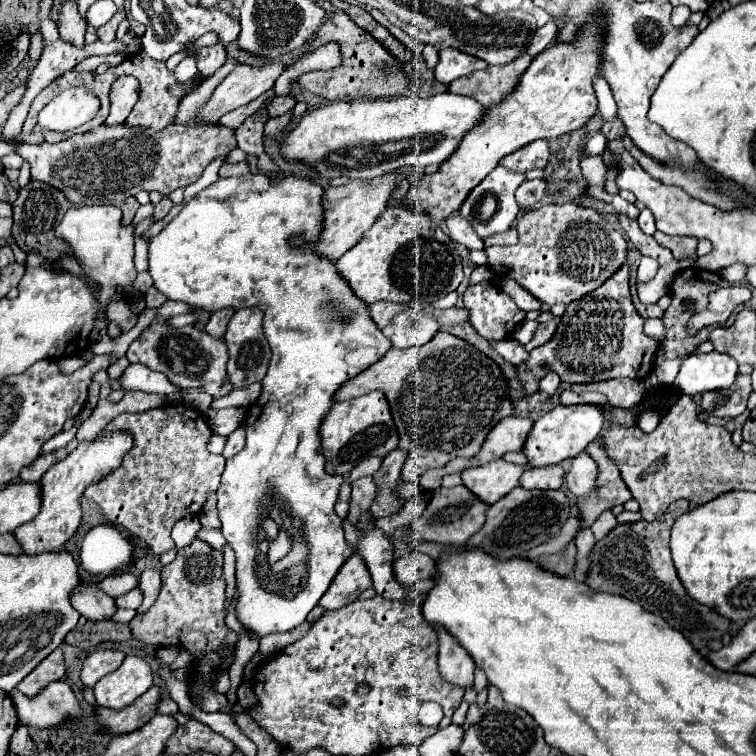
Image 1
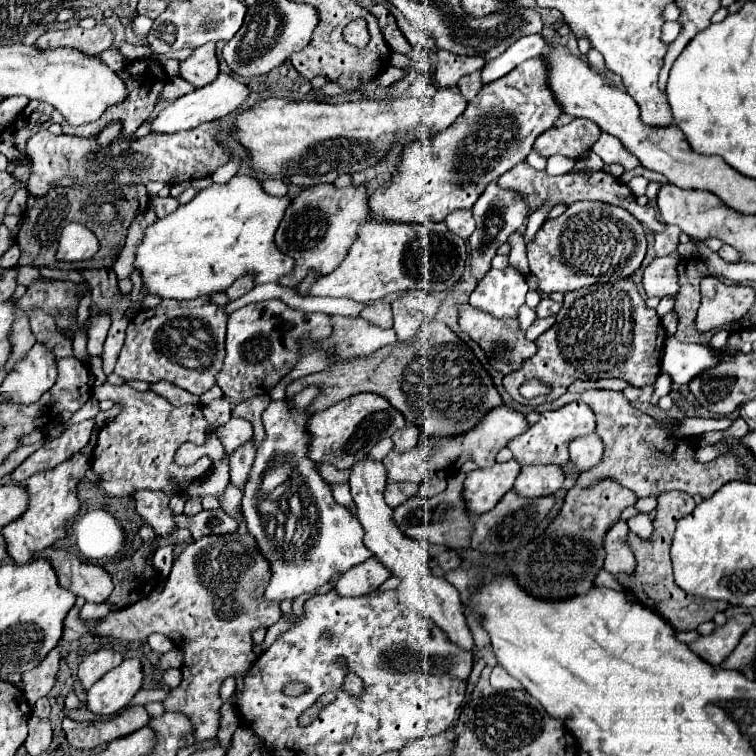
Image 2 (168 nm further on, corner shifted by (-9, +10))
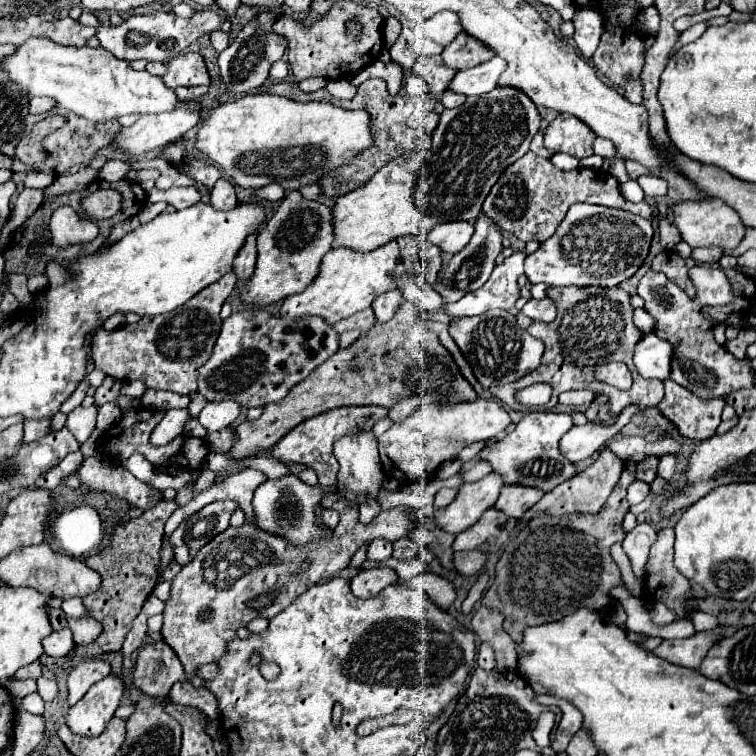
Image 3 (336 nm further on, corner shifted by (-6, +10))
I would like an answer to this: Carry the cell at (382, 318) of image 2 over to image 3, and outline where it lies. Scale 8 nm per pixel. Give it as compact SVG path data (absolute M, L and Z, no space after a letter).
M368 308L368 310L362 310L362 312L356 312L356 314L352 314L350 318L344 318L344 320L340 320L340 322L336 322L332 328L338 332L338 334L342 334L342 332L346 332L346 330L354 330L354 328L360 328L364 334L374 326L374 314L372 314L372 308Z

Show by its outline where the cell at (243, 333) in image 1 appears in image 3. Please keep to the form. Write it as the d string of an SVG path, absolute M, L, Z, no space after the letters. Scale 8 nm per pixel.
M242 310L234 312L224 320L220 336L206 364L198 368L198 392L208 400L234 400L244 408L266 406L270 402L280 402L298 382L302 382L314 368L326 362L340 344L340 334L318 316L308 316L300 320L286 320L280 316L270 316L264 310Z

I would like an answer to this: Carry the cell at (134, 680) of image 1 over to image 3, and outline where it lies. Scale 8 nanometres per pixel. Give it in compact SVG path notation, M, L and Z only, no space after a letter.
M106 676L96 682L70 710L66 716L66 724L76 736L94 738L100 736L114 716L114 710L120 704L124 694L124 684L114 676Z

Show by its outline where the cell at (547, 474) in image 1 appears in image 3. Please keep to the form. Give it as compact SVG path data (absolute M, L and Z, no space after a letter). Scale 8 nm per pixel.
M504 486L494 506L506 516L520 520L524 512L532 508L540 498L542 498L540 490L532 490L526 486Z

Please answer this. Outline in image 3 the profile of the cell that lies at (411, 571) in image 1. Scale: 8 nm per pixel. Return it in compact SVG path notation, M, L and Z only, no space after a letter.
M456 552L454 562L460 574L474 576L480 574L486 566L486 554L484 552Z

